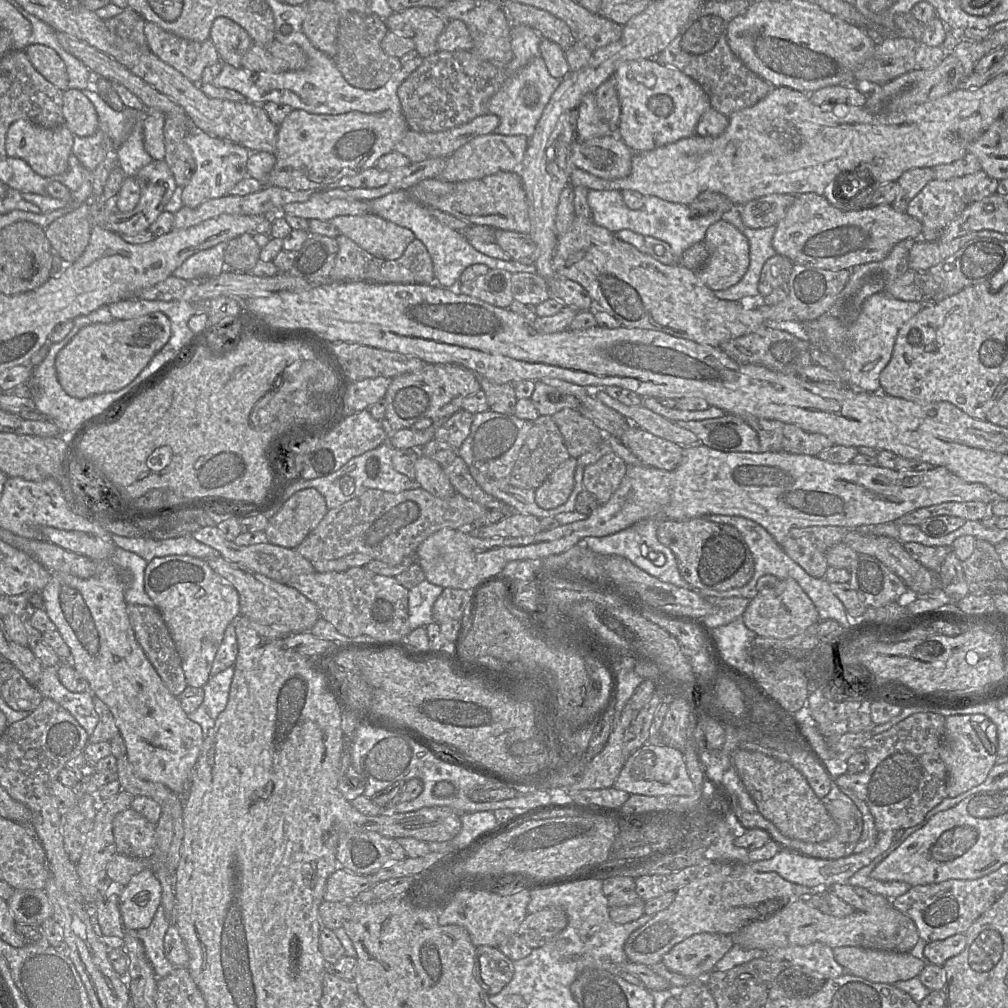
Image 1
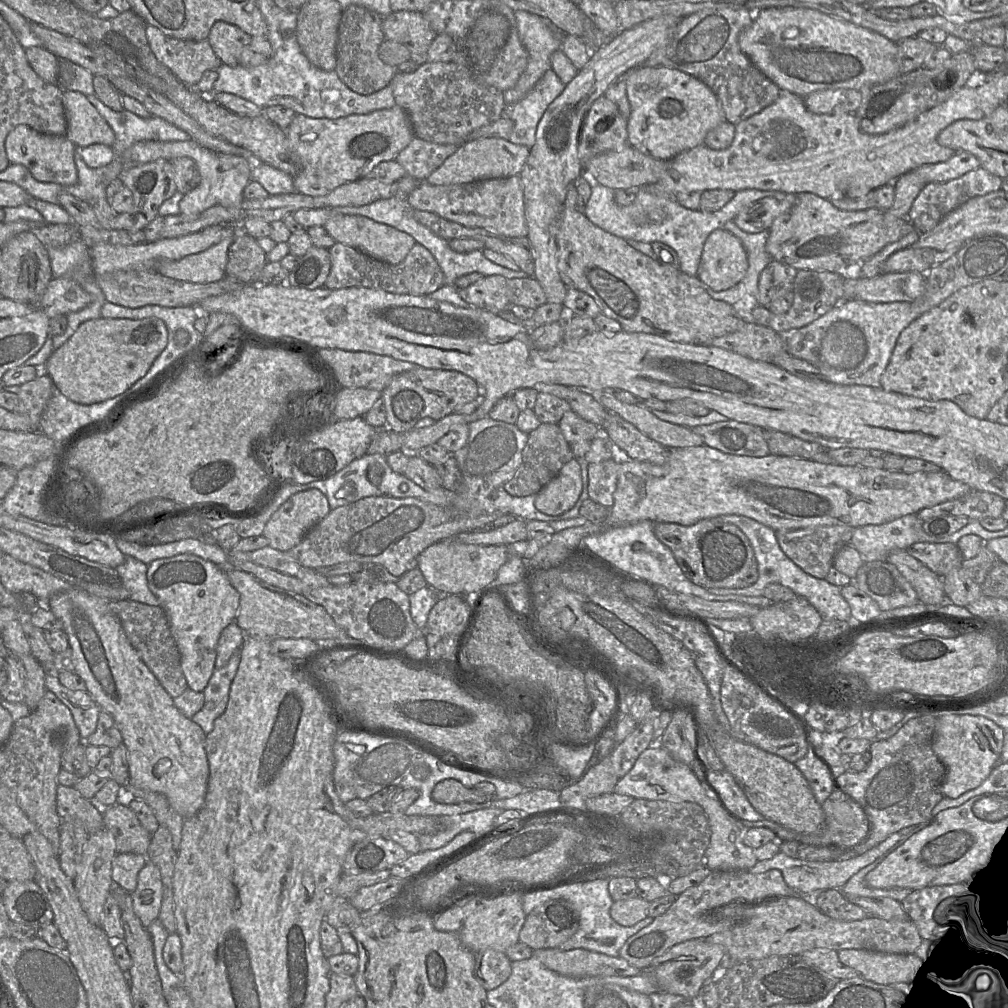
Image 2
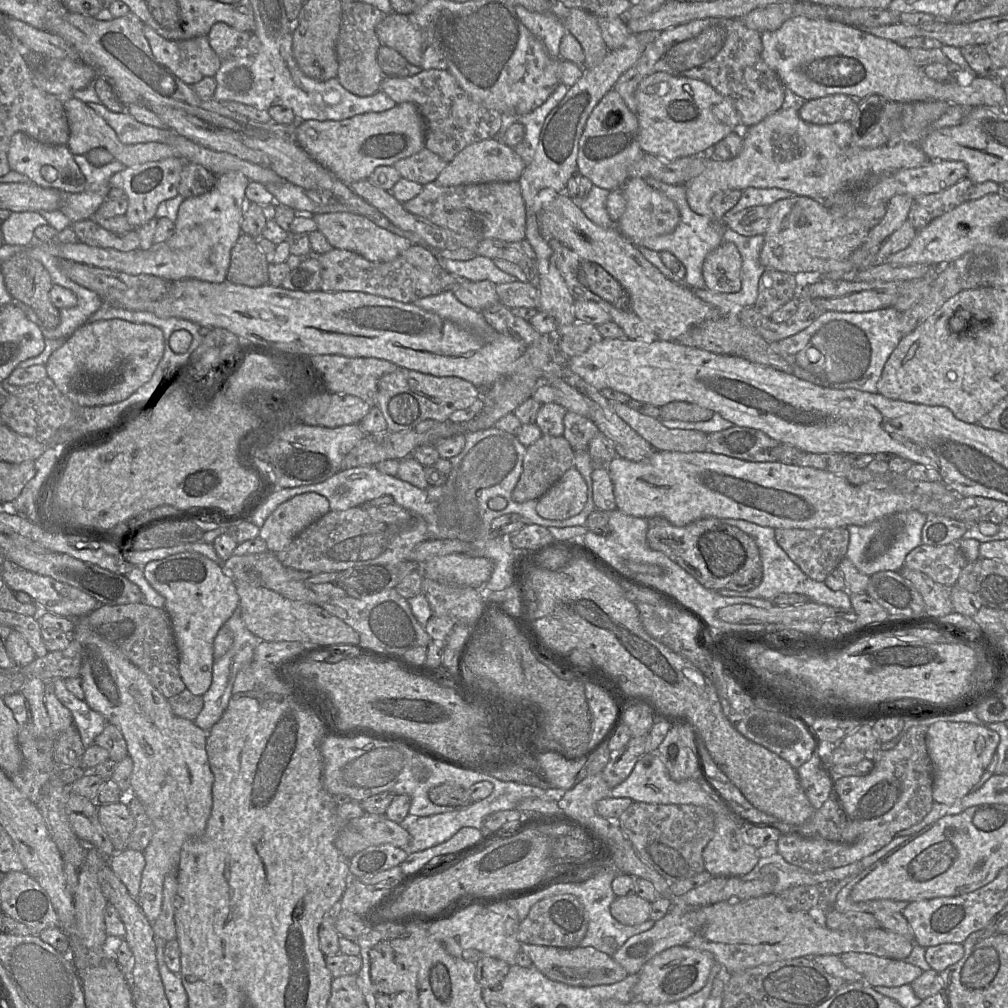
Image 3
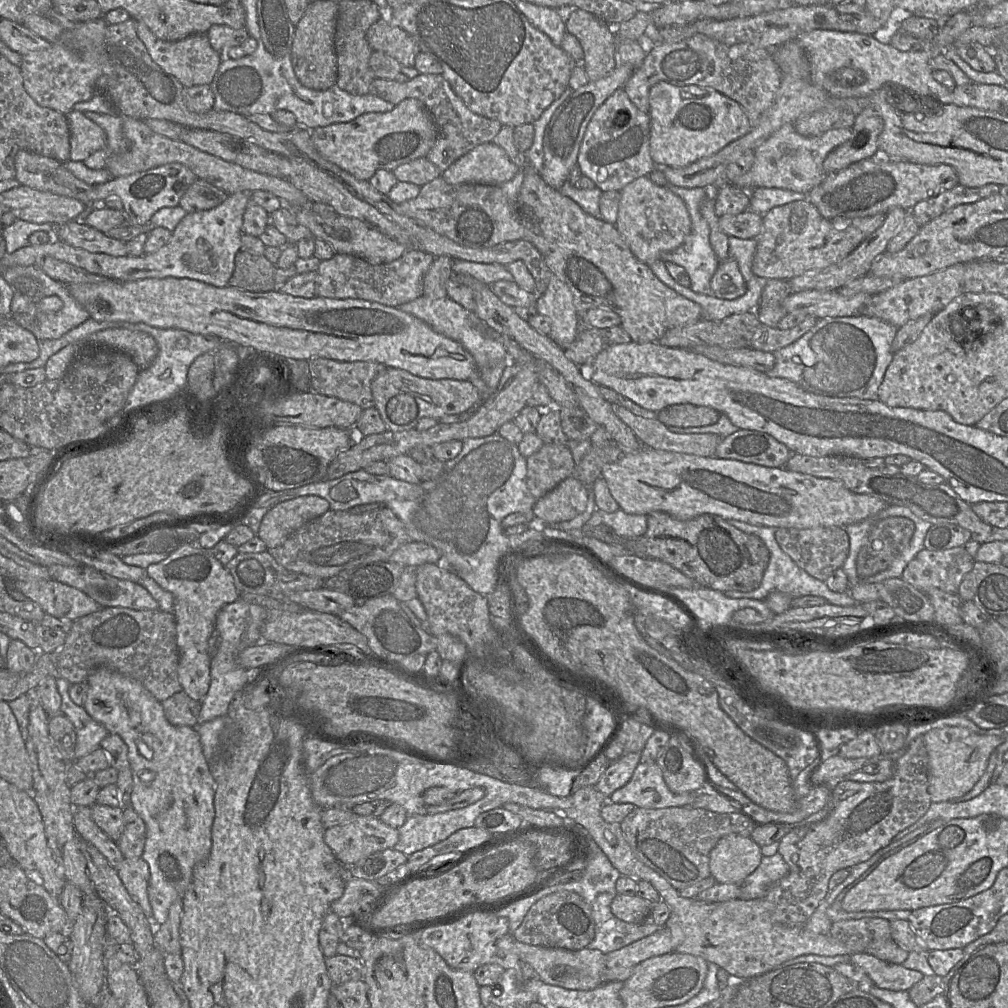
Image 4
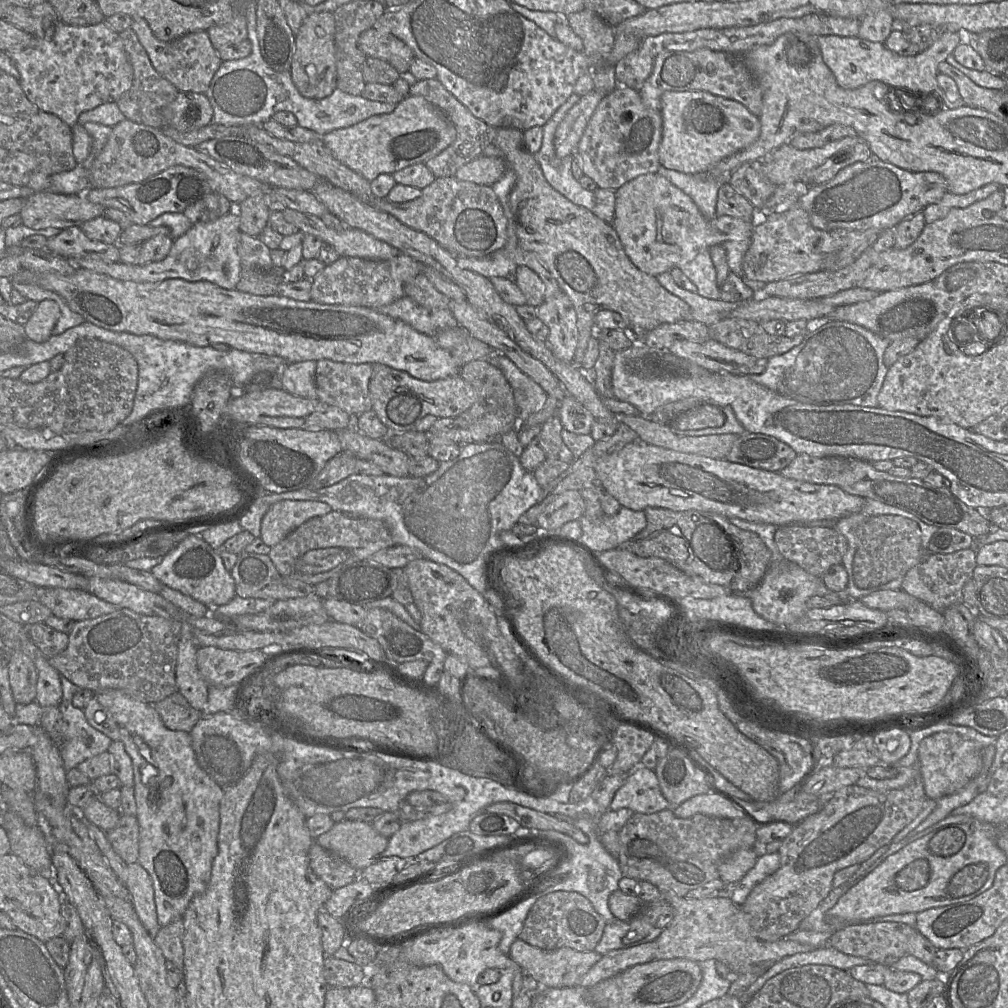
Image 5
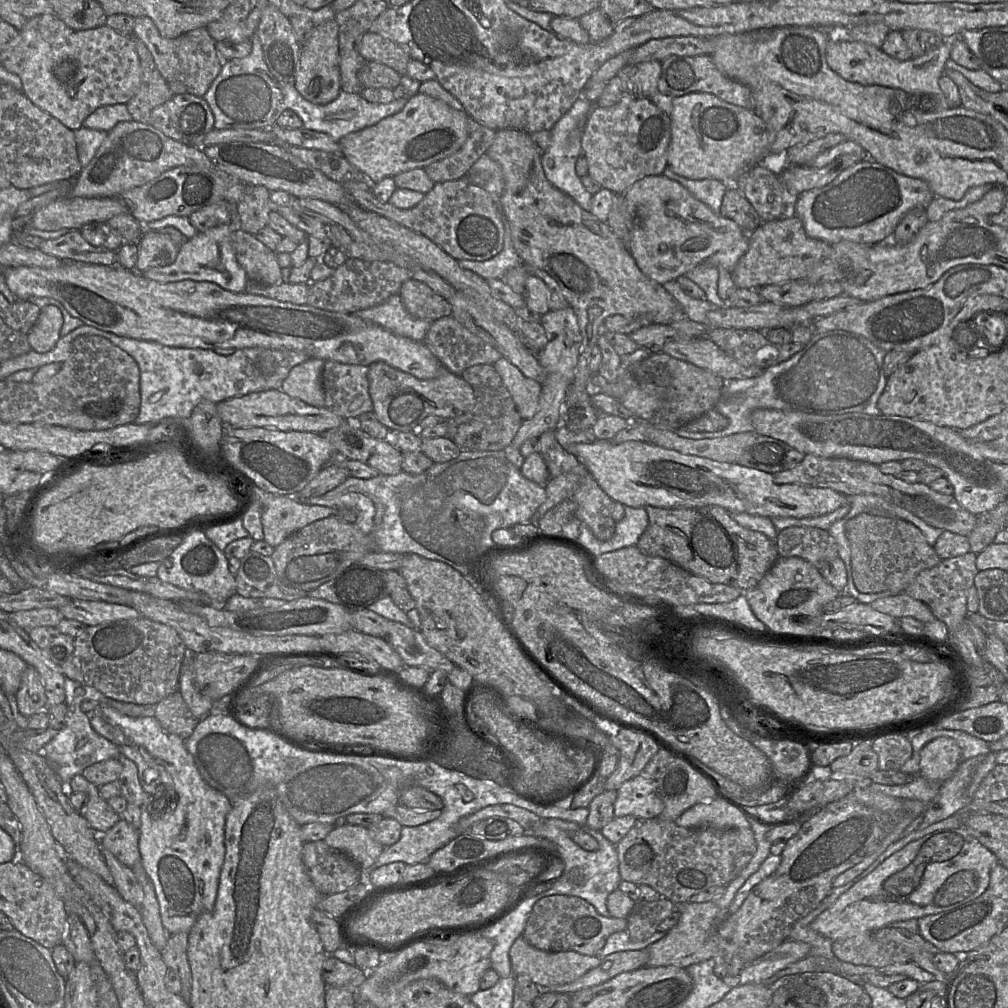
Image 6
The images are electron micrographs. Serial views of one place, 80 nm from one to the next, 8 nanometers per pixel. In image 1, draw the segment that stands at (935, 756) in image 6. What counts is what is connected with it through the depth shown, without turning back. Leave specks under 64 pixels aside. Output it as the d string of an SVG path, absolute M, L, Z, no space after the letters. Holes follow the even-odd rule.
M983 714L945 717L940 757L947 769L947 796L954 798L983 783L996 764L998 740L996 725Z

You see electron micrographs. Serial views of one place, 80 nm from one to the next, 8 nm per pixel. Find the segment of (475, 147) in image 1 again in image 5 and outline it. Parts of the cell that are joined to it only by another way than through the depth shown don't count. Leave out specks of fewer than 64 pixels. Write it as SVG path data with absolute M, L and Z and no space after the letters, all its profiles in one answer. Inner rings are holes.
M482 154L460 167L454 177L462 181L492 186L503 177L507 167L508 165L504 158Z

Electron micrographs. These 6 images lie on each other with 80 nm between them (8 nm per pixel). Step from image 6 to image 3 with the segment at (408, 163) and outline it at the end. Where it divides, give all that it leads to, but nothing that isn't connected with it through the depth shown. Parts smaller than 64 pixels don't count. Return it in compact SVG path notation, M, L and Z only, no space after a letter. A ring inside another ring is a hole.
M402 102L400 104L396 104L389 110L383 112L368 112L364 114L355 115L351 118L347 118L344 120L326 120L326 121L318 121L318 120L305 120L300 121L297 120L294 124L294 141L297 145L299 145L314 161L319 163L321 166L329 170L335 177L339 180L343 181L346 184L350 184L360 180L367 180L369 176L372 174L374 169L378 166L394 166L394 164L404 158L408 158L416 153L418 153L421 149L425 147L425 131L426 131L426 122L424 117L422 116L418 106L412 102Z

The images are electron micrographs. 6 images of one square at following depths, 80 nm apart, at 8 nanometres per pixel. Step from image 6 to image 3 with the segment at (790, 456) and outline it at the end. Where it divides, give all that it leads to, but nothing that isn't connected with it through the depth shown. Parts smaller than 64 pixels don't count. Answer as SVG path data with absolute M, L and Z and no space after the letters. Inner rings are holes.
M733 425L707 434L708 451L750 462L774 462L780 455L780 442L763 431Z

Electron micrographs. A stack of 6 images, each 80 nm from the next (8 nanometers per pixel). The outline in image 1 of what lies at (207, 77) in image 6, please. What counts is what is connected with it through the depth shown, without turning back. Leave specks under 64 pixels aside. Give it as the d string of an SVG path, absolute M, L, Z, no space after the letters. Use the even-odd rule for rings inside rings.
M147 21L144 35L153 54L194 84L200 83L204 68L220 61L209 39L203 42L187 40Z

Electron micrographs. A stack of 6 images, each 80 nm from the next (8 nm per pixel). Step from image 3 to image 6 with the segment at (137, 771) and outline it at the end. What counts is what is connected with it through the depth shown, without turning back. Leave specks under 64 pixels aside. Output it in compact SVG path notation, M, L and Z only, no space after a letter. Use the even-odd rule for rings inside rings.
M101 703L98 704L98 706L95 707L91 712L88 712L87 716L90 720L93 730L100 736L114 743L118 747L120 753L133 761L137 766L139 782L144 792L147 794L147 799L140 806L141 825L139 828L139 852L141 857L141 866L144 868L146 874L153 883L155 894L159 904L161 922L164 928L167 930L168 933L172 934L178 932L189 933L191 928L196 923L197 919L202 914L211 912L215 906L219 887L220 873L225 857L225 822L226 816L232 808L232 803L224 794L214 790L203 779L194 762L192 755L187 751L185 747L185 740L176 734L171 734L165 731L161 727L155 716L137 718L129 717L118 712L113 707Z

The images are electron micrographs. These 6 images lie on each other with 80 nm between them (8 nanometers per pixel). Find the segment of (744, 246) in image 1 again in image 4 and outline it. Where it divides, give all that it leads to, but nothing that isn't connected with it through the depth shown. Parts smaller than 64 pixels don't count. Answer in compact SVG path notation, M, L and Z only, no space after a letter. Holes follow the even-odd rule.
M730 257L719 263L710 285L712 295L720 299L733 300L746 292L745 281L738 263Z

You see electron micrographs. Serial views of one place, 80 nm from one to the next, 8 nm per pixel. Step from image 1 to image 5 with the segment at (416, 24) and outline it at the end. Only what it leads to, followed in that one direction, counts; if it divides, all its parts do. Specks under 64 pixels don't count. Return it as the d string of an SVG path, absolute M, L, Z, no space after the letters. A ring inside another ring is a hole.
M375 27L364 31L358 38L358 48L367 57L381 59L392 65L399 74L410 71L415 58L413 51L400 39Z

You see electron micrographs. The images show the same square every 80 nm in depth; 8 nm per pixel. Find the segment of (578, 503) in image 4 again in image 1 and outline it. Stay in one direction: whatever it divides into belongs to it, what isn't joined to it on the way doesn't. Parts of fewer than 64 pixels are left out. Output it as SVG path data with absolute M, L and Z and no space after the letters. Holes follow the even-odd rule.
M570 457L535 490L535 501L540 508L555 509L568 500L574 488L576 467L577 459Z

